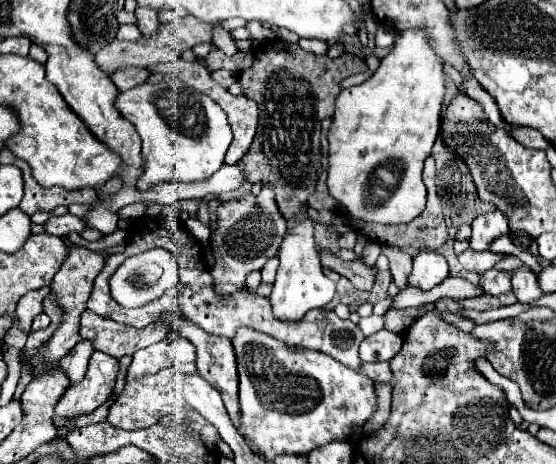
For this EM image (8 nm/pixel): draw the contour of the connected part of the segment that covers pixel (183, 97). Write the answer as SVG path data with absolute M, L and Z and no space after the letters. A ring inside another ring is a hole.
M178 79L160 83L146 81L120 93L114 107L136 127L142 139L144 173L138 189L150 189L150 185L162 181L202 181L224 165L224 155L232 141L228 119L216 101L204 93L196 93L186 83ZM196 127L204 127L198 137L194 135Z

